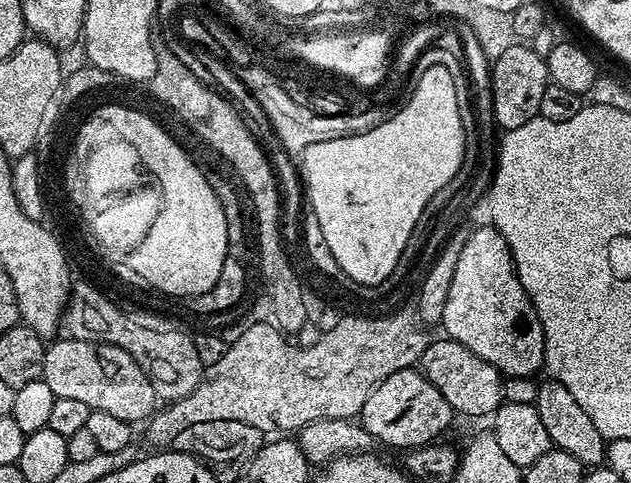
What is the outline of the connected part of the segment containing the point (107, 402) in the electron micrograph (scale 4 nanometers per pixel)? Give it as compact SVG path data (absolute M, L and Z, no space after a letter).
M57 337L44 351L43 380L50 384L50 392L54 392L56 398L79 400L91 410L110 412L118 416L118 420L133 424L143 423L158 406L156 390L142 368L134 364L130 352L122 352L122 348L110 344Z

